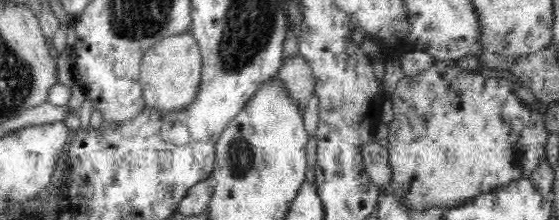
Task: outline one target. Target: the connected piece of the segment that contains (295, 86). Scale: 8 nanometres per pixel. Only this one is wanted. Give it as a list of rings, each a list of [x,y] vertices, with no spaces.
[[[300,54],[286,58],[275,78],[283,84],[287,96],[298,105],[301,114],[306,110],[306,103],[315,92],[316,77],[309,62]]]

